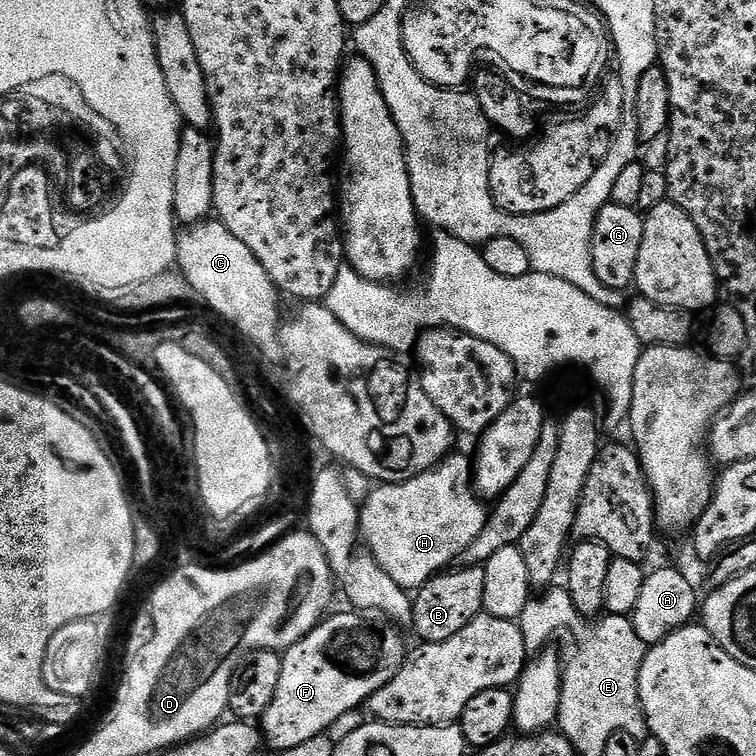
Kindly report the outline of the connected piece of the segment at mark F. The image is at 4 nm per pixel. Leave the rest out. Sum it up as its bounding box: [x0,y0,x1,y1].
[262,610,406,753]

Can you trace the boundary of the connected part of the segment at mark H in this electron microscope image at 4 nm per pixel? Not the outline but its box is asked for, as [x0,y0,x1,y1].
[360,455,489,590]

